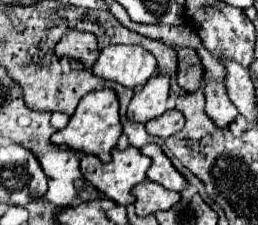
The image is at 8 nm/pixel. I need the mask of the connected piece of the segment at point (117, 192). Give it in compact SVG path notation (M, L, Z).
M129 146L125 150L113 150L113 160L109 164L101 162L93 154L83 156L81 174L107 198L127 206L135 202L131 188L147 180L147 170L151 164L153 160L149 156L141 154L135 146Z

